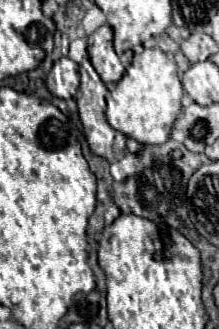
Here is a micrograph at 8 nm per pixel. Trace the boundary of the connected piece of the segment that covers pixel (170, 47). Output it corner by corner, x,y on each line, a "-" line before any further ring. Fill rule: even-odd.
167,29
158,36
144,34
140,46
126,50
122,54
116,52
125,66
126,74
110,92
114,102
110,102
110,108
106,110
108,122
114,130
122,132
126,138
132,138
140,144
155,144
150,146
162,146
168,140
184,144
186,140
184,134
173,128
172,124
182,114
184,108
196,104
188,96
184,86
182,92
182,84
180,84
181,77
190,67
189,60
181,52
180,46
168,36

